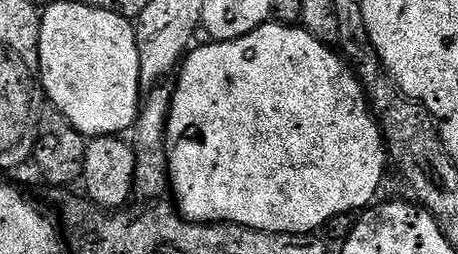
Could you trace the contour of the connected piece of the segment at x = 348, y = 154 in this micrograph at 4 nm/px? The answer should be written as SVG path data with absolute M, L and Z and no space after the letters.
M275 20L265 22L257 30L251 30L241 38L229 42L212 40L207 44L209 46L197 45L183 59L178 70L180 79L174 85L172 107L169 110L167 143L170 190L172 194L176 193L175 205L185 218L189 218L191 222L233 222L271 234L310 234L319 231L319 226L320 229L327 227L334 216L360 212L373 205L372 197L379 192L380 181L384 178L384 165L387 167L390 162L384 135L381 134L380 123L364 96L360 79L331 45L316 39L300 24L285 24Z

